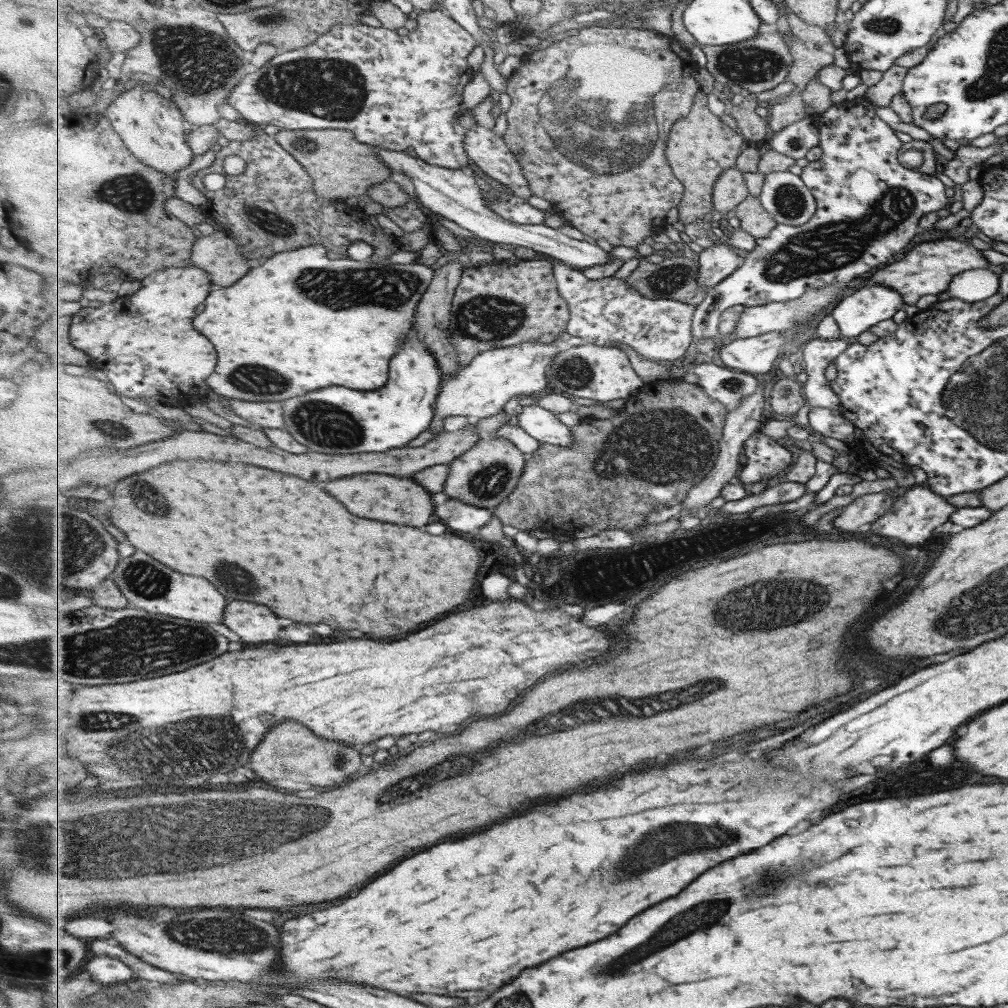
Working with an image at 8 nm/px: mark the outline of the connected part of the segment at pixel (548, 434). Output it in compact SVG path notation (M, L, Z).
M526 403L518 409L518 426L525 428L527 434L541 443L569 448L575 445L573 427L569 428L547 408L540 405L532 406Z

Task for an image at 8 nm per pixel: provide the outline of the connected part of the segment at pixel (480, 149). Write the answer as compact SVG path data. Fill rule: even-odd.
M477 124L467 132L465 148L467 155L487 176L509 188L516 196L527 200L533 196L519 160L503 142L500 133Z

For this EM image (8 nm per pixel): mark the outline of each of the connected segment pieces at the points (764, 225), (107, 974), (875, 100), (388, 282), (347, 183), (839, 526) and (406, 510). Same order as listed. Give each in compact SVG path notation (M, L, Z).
M750 195L737 206L733 217L737 218L743 230L755 238L767 238L778 225L773 215L762 205L761 199Z
M95 956L87 962L85 970L89 972L90 978L101 985L119 984L133 980L137 984L135 972L121 960L109 958L109 956Z
M891 65L884 70L881 79L872 86L867 87L863 97L869 100L873 106L885 108L891 104L891 98L901 90L901 77L906 73L905 67Z
M323 245L279 252L231 288L221 288L207 298L207 308L195 324L219 348L219 368L208 381L216 394L229 400L265 403L287 401L329 386L374 391L387 385L391 359L403 339L414 334L413 318L436 270L421 262L392 264L341 258L330 257Z
M323 128L323 130L280 129L276 140L287 149L311 174L314 180L314 192L317 196L329 200L343 200L354 196L368 195L368 189L384 183L393 170L379 158L375 147L360 141L351 130Z
M873 493L868 495L861 495L859 497L855 497L853 501L846 506L843 507L841 513L837 515L834 520L831 520L830 525L832 528L835 528L838 532L846 532L849 534L853 534L853 536L857 536L856 533L864 533L869 530L871 527L871 523L873 521L880 518L889 507L891 507L891 503L893 503L894 498L888 497L884 493Z
M363 474L363 476L331 480L331 482L327 482L327 488L331 488L331 492L335 492L335 496L339 496L339 502L347 504L347 508L351 508L351 512L355 512L357 516L363 516L363 518L371 518L371 520L383 520L383 522L419 528L419 526L429 524L429 518L435 512L431 494L423 486L419 486L411 480L389 476L389 474Z

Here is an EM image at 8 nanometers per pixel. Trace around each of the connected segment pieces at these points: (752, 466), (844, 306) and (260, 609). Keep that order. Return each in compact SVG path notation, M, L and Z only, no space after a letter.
M757 431L745 441L743 456L737 479L747 486L762 479L769 480L769 476L775 476L775 474L783 475L790 470L796 460L787 448L778 446L775 439L771 439L763 431Z
M871 284L871 286L861 286L861 288L857 288L853 292L843 296L835 304L830 315L836 322L840 334L847 337L856 337L861 332L869 330L871 326L875 326L877 322L889 320L895 314L895 311L903 308L903 303L903 298L895 290L885 288L885 286L879 286L879 284Z
M245 600L231 602L231 612L227 612L223 624L240 637L243 646L247 646L247 642L271 642L279 638L279 632L283 630L281 618L271 608Z

